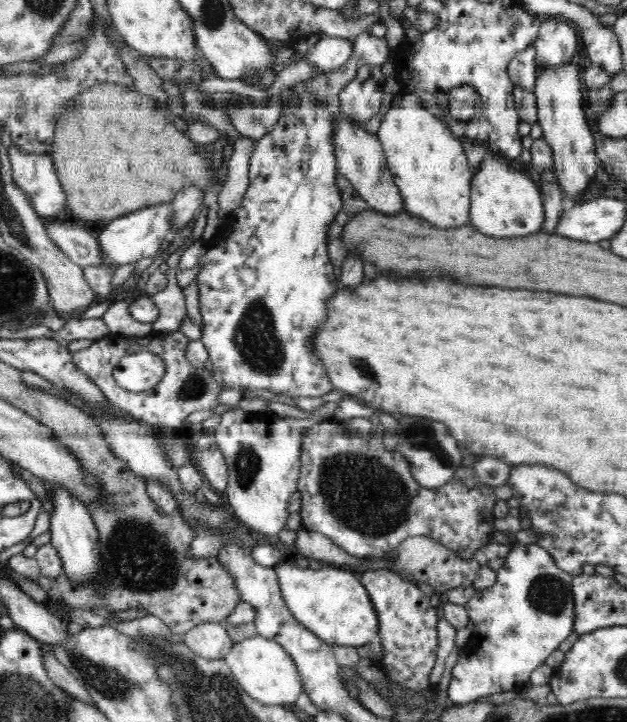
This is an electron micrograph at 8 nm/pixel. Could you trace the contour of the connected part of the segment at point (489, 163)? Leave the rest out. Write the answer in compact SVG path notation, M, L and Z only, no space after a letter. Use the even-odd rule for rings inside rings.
M491 155L484 157L477 172L472 174L470 220L482 234L498 239L514 239L527 237L540 231L544 222L544 201L542 192L536 184L528 178L526 173L512 170L504 159L495 158Z

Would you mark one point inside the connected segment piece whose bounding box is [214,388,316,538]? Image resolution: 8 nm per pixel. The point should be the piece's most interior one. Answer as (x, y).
(262, 451)

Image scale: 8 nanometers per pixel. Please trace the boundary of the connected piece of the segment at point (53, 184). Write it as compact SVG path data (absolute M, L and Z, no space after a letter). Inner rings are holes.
M12 144L9 146L9 157L12 163L12 177L14 177L14 183L28 195L30 203L34 207L34 210L41 216L54 216L60 210L67 209L67 198L60 184L59 178L55 173L53 165L53 158L51 155L26 153L18 147L18 145Z

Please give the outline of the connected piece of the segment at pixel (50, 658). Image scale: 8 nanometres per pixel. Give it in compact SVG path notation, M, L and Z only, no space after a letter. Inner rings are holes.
M48 646L43 650L43 663L49 679L52 680L54 684L57 684L66 693L72 695L72 697L95 705L87 689L76 680L75 676L72 676L70 672L68 672L68 669L61 664Z

